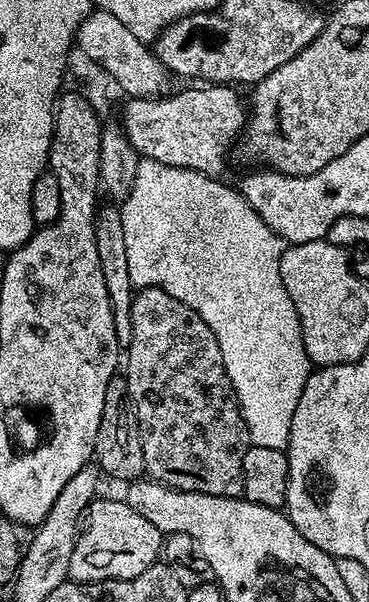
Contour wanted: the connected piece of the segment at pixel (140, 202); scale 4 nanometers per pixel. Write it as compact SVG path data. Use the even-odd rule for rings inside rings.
M141 158L138 172L134 176L134 188L122 200L120 215L122 216L122 233L126 236L126 265L130 267L130 280L133 287L143 288L153 286L162 292L170 292L174 300L182 300L214 332L214 340L218 340L218 348L222 352L222 364L230 376L230 384L236 393L240 411L248 425L248 441L253 446L262 448L278 448L287 451L290 440L290 420L294 420L294 408L298 408L298 396L302 396L302 388L306 384L310 373L310 363L306 356L306 348L302 344L302 328L300 317L294 308L294 300L290 300L290 292L286 292L286 284L282 284L280 261L286 249L284 239L279 238L275 232L250 208L250 204L241 196L239 189L227 186L220 182L219 177L200 174L196 170L184 170L181 166L167 166L153 158Z

